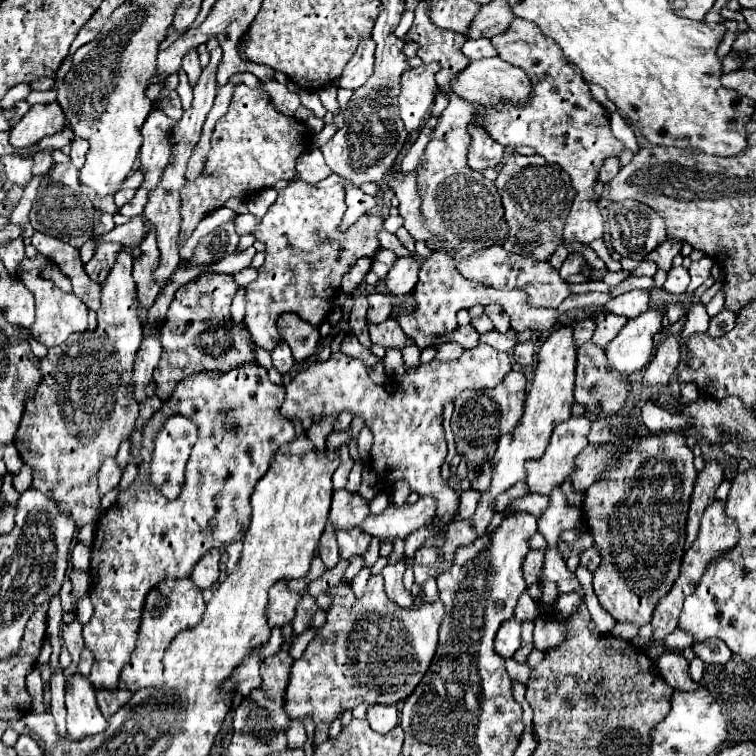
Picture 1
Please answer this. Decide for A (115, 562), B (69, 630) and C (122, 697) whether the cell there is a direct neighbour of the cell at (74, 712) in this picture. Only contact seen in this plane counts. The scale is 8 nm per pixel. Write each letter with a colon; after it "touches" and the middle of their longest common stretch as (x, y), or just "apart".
A: touches (89, 682)
B: touches (70, 677)
C: touches (98, 704)

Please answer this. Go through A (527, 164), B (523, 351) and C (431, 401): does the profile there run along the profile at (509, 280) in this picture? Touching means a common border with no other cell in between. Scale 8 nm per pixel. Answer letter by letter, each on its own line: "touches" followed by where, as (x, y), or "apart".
A: touches (523, 254)
B: apart
C: apart

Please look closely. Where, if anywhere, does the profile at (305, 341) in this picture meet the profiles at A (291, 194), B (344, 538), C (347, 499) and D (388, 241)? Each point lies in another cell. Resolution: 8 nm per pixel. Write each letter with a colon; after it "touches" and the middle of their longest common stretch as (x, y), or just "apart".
A: touches (296, 315)
B: apart
C: apart
D: apart

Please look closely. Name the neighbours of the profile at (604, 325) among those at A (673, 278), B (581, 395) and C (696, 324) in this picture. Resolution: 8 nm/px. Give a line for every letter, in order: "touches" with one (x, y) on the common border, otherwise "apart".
A: apart
B: touches (597, 345)
C: apart

